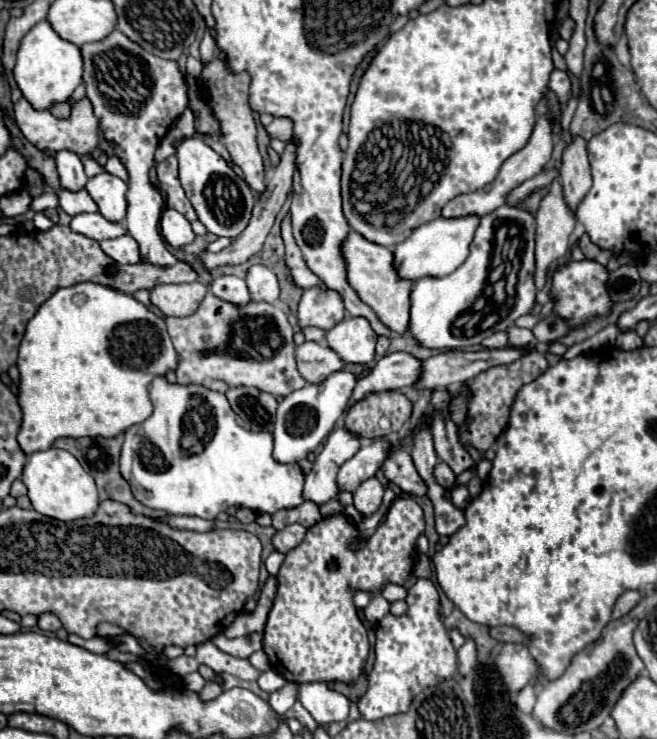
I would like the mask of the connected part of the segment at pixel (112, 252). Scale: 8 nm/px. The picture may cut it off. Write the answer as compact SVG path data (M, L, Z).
M121 235L117 239L107 239L107 241L101 241L99 245L117 263L137 263L137 261L141 261L139 245L129 235Z

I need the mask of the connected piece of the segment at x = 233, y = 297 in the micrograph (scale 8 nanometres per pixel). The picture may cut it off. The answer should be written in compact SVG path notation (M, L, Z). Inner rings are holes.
M221 275L209 285L211 293L223 301L229 301L237 307L245 307L251 303L245 279L235 277L235 275Z

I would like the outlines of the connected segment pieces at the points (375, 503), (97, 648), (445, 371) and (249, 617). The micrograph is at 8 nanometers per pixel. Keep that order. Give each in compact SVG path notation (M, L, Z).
M371 477L371 479L363 481L359 485L359 489L353 493L353 505L355 505L355 509L361 515L365 515L365 517L373 515L379 509L379 505L381 505L383 491L385 491L385 487L379 483L377 477Z
M69 635L67 641L73 643L73 645L77 645L77 647L83 647L83 649L87 649L87 651L91 651L91 653L105 653L105 651L109 649L109 641L103 641L101 637L81 639L81 637L77 637L77 635Z
M489 349L489 351L445 351L437 357L421 361L421 373L415 381L419 389L451 387L471 381L477 373L519 359L523 353L517 349Z
M269 575L267 583L261 589L261 595L259 595L255 611L239 613L237 619L223 633L229 638L245 637L245 635L251 635L255 631L263 633L265 623L267 623L267 615L269 615L269 611L273 607L275 593L277 593L277 579L273 575Z

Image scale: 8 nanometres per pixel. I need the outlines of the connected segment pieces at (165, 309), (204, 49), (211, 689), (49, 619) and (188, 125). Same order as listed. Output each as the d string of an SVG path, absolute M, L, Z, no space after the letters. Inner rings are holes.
M199 281L157 285L157 289L151 289L151 305L155 305L165 317L189 317L197 311L205 295L207 285Z
M207 31L205 37L203 37L203 41L201 41L201 61L205 65L209 65L213 61L213 57L215 57L215 41L213 41L213 37Z
M207 683L207 685L205 685L201 691L199 691L199 699L207 703L207 701L217 699L221 693L223 693L223 689L221 689L217 683Z
M43 613L43 615L39 615L37 627L39 627L41 631L53 633L53 631L57 631L57 629L61 627L61 621L59 621L59 619L57 619L53 613Z
M187 107L187 109L179 115L179 119L175 121L175 125L171 127L171 131L169 131L167 137L179 139L179 137L193 137L193 135L195 135L195 115L193 115L191 107Z

